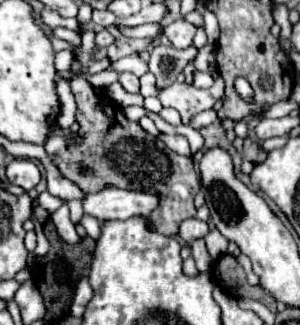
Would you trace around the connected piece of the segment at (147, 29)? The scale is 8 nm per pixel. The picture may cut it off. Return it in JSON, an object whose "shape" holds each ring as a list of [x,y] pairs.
{"shape":[[[143,24],[131,30],[123,30],[123,26],[117,26],[125,36],[133,36],[133,38],[153,38],[161,32],[161,24]]]}

